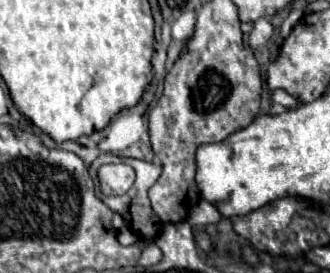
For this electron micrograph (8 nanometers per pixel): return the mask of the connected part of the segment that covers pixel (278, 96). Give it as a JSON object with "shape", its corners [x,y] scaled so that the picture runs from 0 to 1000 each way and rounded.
{"shape":[[[836,330],[830,337],[830,352],[824,352],[824,366],[830,374],[842,374],[842,381],[855,381],[861,396],[873,396],[873,403],[891,403],[891,396],[903,396],[903,366],[897,359],[885,359],[873,337],[861,337],[861,330]]]}

